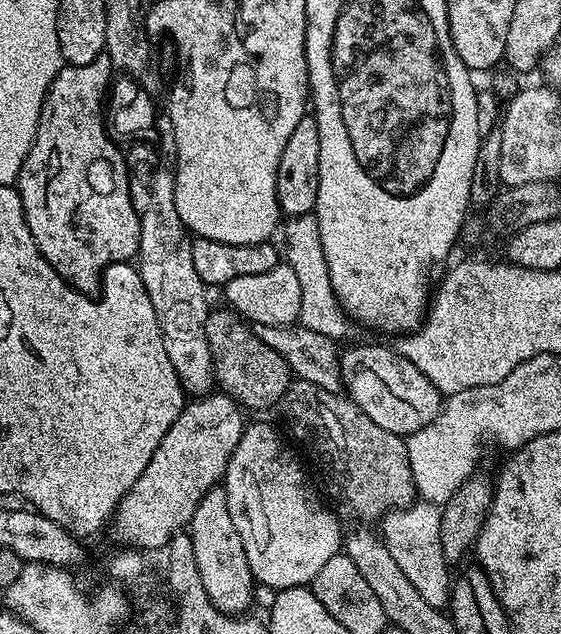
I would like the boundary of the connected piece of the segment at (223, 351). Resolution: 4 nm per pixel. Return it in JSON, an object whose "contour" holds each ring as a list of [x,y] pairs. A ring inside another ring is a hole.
{"contour":[[[221,306],[217,312],[215,309],[208,313],[206,342],[210,342],[212,371],[216,373],[219,391],[225,396],[231,396],[245,409],[279,405],[294,377],[282,354],[278,354],[278,350],[272,350],[266,342],[262,342],[259,331],[249,327],[231,308]]]}

